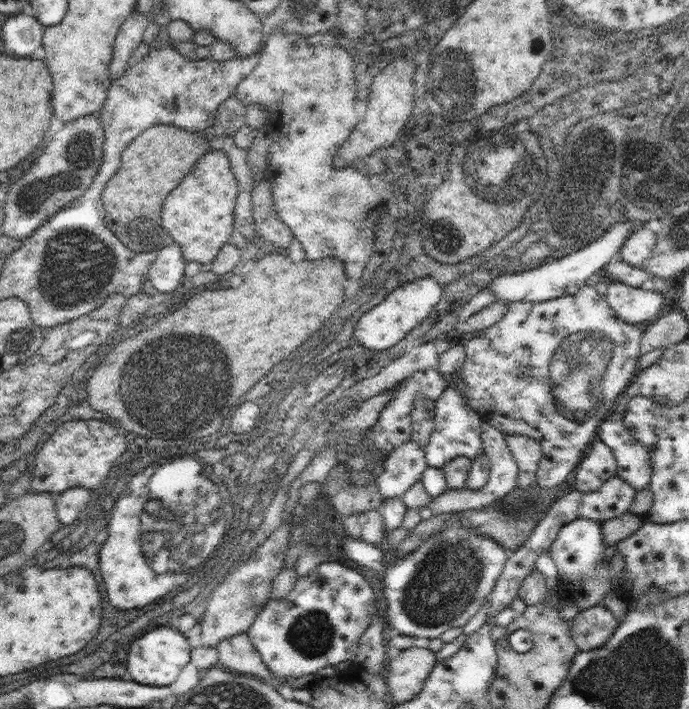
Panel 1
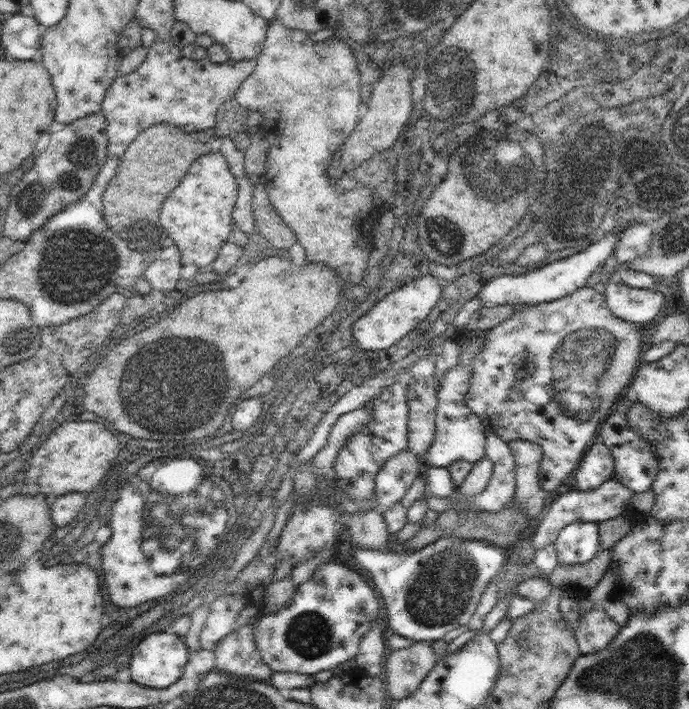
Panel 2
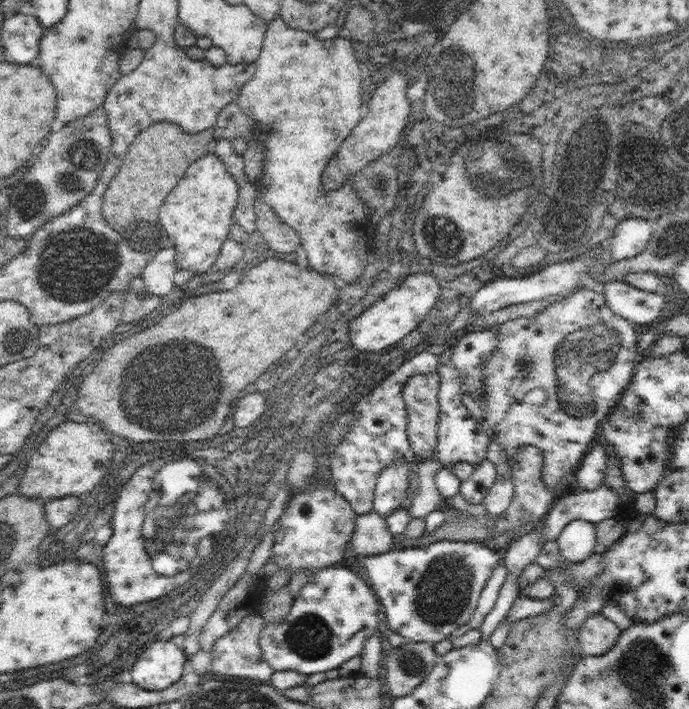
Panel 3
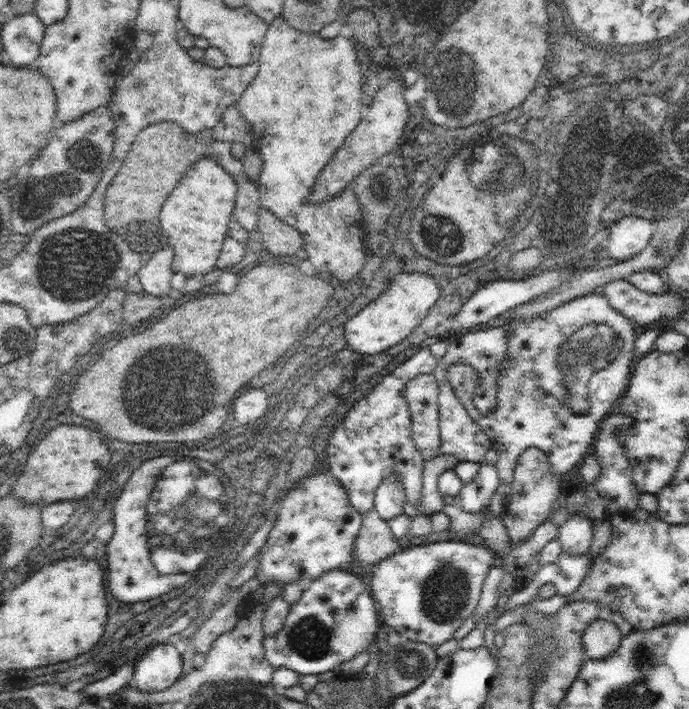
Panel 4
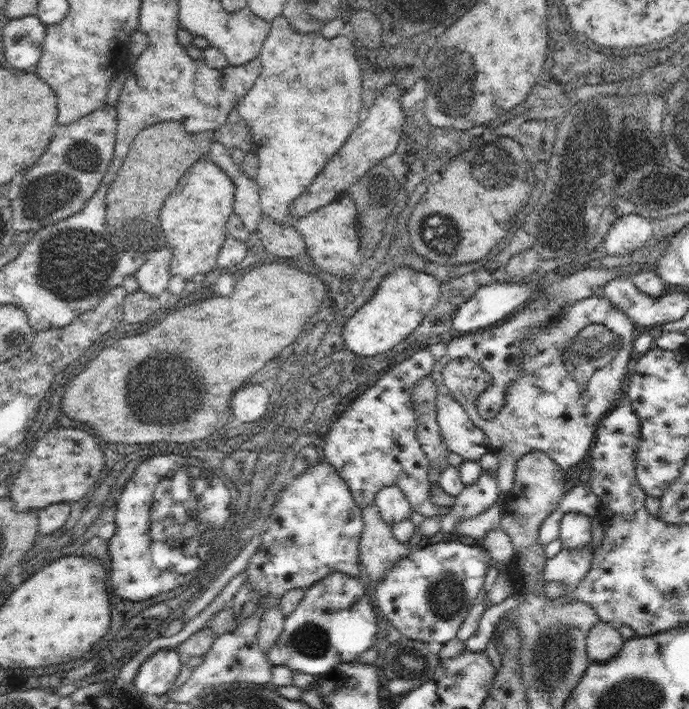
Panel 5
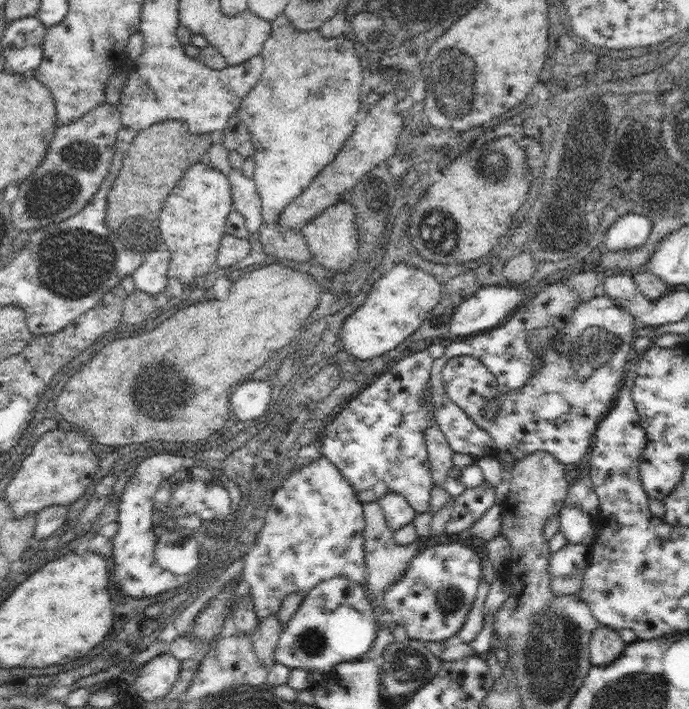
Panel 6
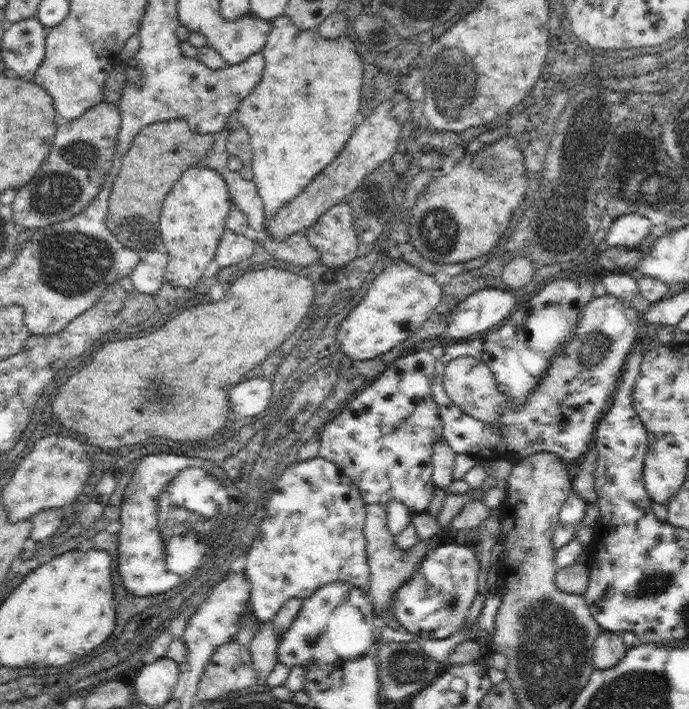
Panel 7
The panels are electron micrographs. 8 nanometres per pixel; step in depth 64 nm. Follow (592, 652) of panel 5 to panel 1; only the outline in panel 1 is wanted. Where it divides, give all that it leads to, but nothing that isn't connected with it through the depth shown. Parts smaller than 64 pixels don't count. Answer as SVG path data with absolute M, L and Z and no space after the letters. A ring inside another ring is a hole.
M601 604L582 609L571 622L571 639L574 640L578 651L594 650L609 641L612 633L618 628L619 622Z

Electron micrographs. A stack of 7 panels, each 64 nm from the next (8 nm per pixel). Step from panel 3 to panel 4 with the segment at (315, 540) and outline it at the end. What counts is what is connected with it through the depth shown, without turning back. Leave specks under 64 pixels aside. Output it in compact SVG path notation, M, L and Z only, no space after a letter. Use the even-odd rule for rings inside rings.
M330 469L302 479L297 487L285 491L279 502L274 524L261 549L255 577L263 585L279 582L284 589L295 580L316 580L329 570L354 571L355 540L362 521L363 514L351 505L346 489Z

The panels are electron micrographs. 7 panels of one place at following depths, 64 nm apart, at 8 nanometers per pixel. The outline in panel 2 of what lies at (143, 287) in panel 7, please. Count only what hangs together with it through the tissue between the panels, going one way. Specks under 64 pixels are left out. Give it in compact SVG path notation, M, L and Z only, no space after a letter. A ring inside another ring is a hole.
M177 247L162 248L157 252L157 257L148 266L143 277L147 279L151 290L158 290L168 296L176 292L176 284L183 264Z

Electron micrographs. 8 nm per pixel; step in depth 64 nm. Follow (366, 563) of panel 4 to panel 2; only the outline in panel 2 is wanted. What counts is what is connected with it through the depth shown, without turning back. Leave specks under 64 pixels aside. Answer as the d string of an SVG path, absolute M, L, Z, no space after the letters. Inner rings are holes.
M378 508L350 514L347 529L355 546L383 550L383 545L387 544L389 530L383 513Z

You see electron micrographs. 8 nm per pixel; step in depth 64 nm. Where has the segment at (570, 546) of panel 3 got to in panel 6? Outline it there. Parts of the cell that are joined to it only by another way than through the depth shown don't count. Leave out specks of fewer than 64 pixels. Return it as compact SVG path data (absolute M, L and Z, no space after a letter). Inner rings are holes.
M563 505L559 512L560 532L566 537L567 544L583 544L589 547L596 537L596 527L591 521L591 515L576 505Z

